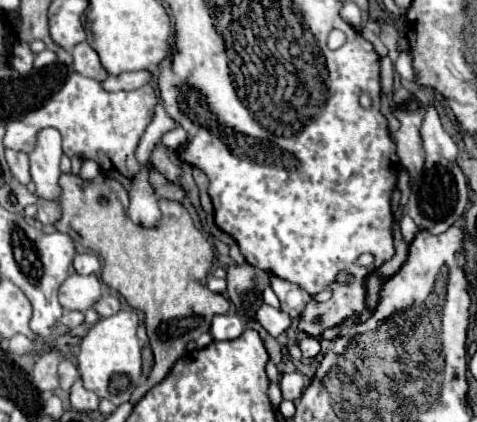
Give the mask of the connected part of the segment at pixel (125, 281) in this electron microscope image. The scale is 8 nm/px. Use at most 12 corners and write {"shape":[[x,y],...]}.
{"shape":[[61,173],[55,229],[145,313],[155,365],[135,405],[229,301],[181,203],[159,225],[125,187]]}

